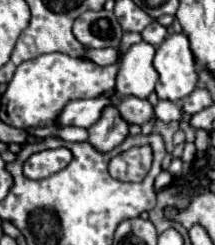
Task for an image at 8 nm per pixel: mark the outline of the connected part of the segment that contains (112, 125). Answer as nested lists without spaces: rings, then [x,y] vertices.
[[[105,107],[99,123],[89,127],[89,143],[101,151],[107,153],[111,149],[115,149],[119,143],[123,143],[123,139],[127,137],[127,121],[119,115],[117,107]]]

